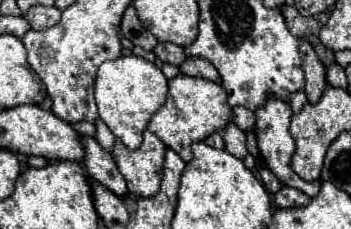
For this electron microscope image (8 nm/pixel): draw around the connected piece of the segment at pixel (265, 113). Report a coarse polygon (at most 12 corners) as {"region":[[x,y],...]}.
{"region":[[268,99],[256,111],[256,141],[266,167],[288,187],[316,197],[320,181],[306,183],[290,159],[292,109]]}

